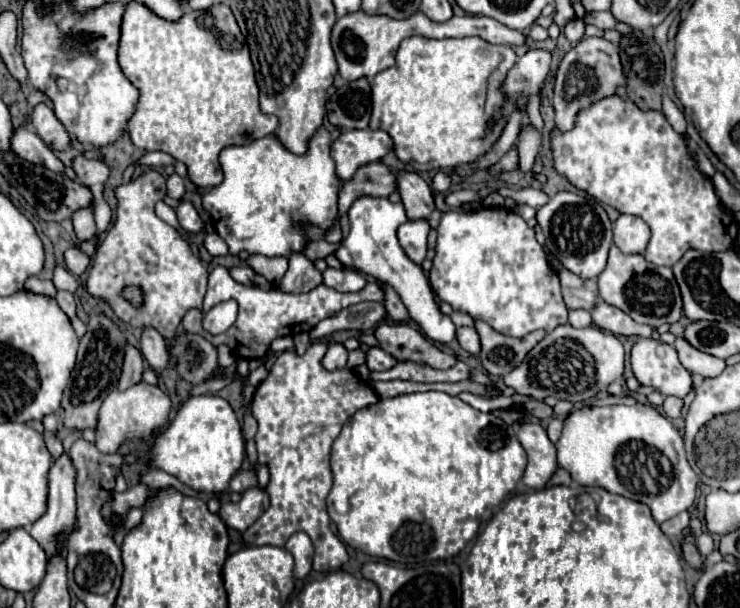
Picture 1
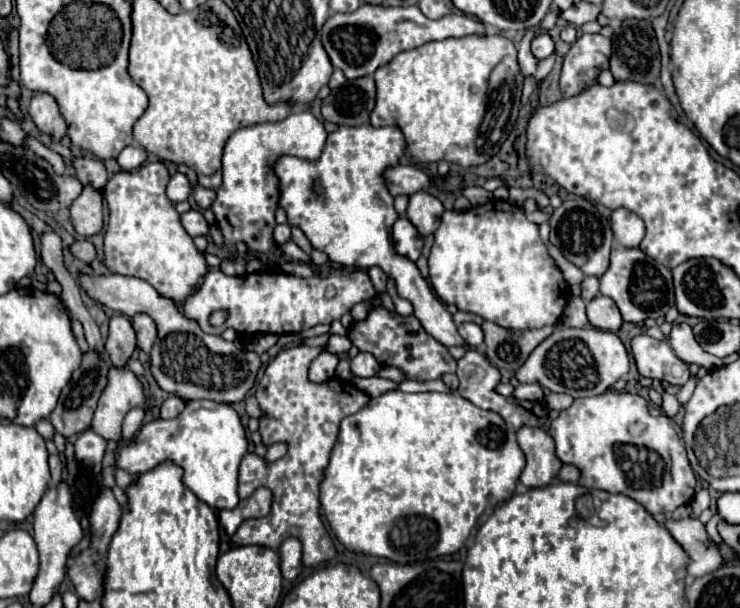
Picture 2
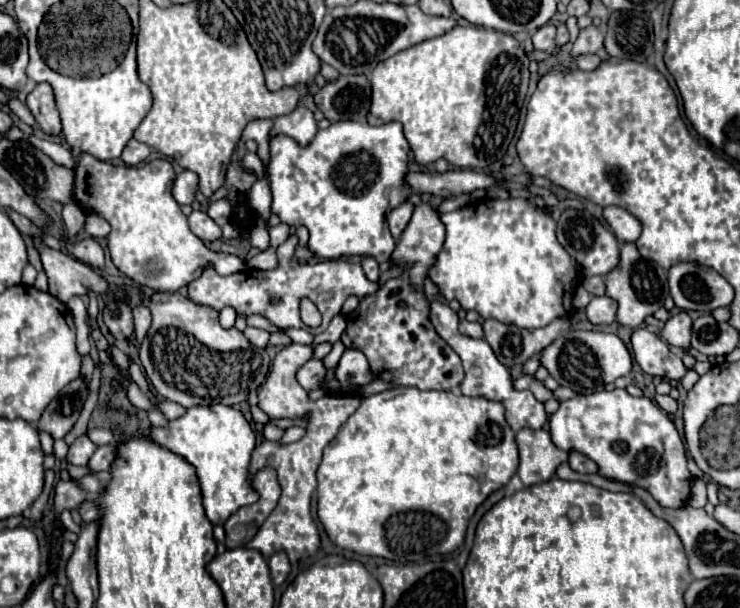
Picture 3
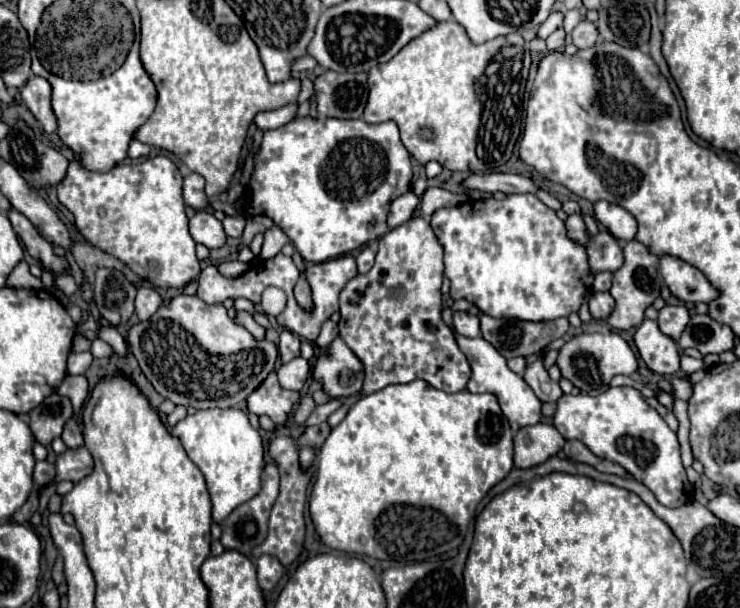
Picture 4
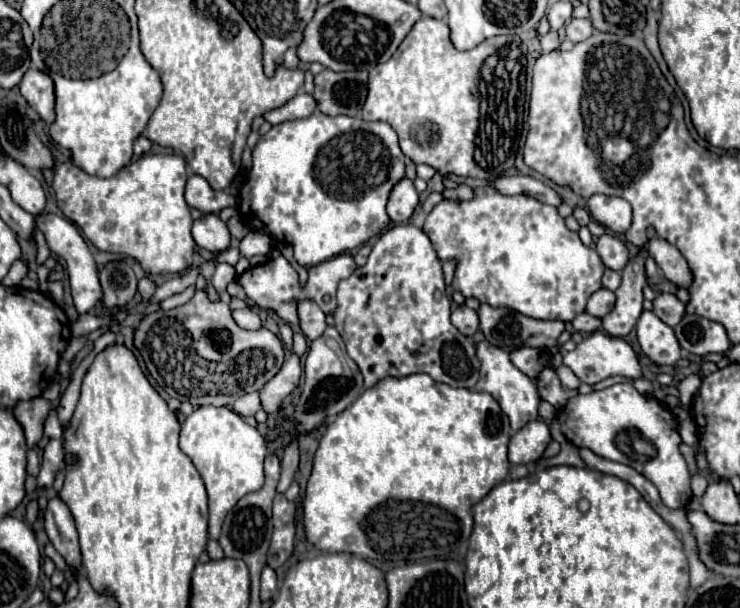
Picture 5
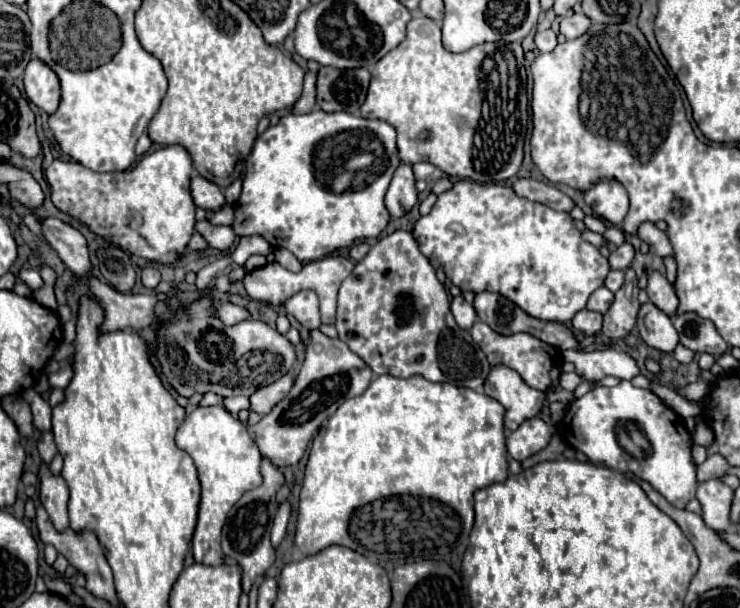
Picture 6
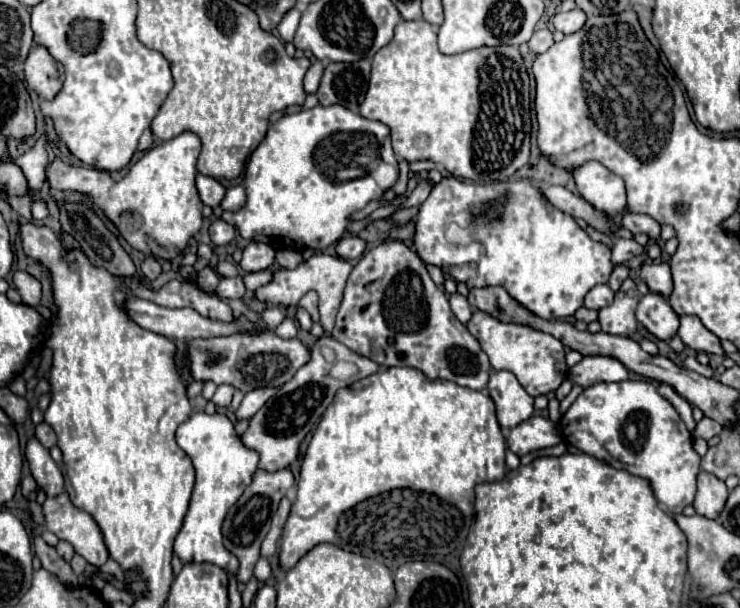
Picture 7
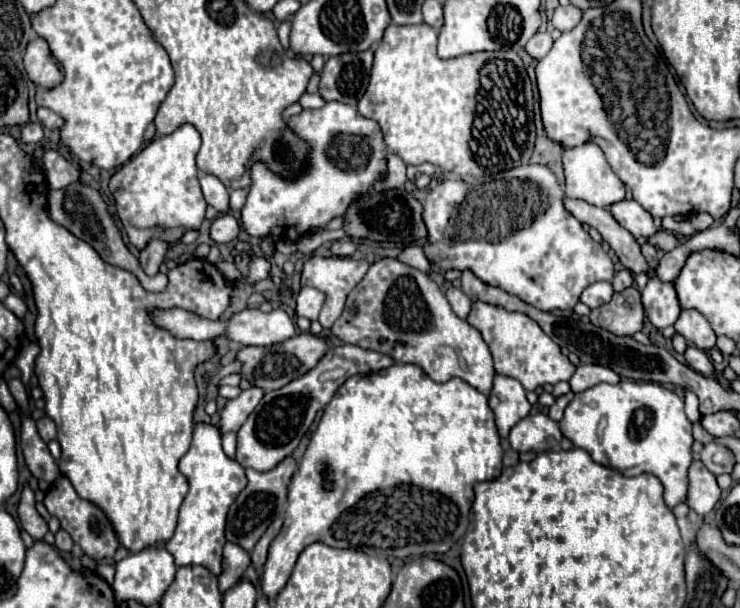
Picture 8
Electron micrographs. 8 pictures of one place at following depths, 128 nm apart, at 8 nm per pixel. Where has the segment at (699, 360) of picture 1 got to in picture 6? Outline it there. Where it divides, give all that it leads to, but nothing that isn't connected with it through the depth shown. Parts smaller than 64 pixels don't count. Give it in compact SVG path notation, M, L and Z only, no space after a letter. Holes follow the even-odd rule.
M652 272L648 276L648 288L646 288L648 296L650 296L650 302L660 308L666 316L676 316L676 310L678 310L678 296L672 288L672 284L668 284L666 276L658 274L658 272Z

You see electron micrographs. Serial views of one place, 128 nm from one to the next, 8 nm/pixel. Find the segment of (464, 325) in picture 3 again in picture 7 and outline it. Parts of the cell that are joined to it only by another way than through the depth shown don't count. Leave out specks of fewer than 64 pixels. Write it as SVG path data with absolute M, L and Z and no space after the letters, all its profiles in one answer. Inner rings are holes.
M450 294L450 308L454 312L454 316L462 322L462 324L468 324L468 320L472 318L472 308L468 304L468 300L462 296L462 294Z

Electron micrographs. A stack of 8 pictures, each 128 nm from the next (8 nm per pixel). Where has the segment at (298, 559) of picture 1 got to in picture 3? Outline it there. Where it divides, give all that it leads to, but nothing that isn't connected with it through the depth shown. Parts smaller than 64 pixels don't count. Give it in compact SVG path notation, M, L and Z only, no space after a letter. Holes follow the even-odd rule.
M284 550L276 552L268 560L268 566L270 566L270 572L272 572L272 582L276 586L280 586L288 578L288 574L290 574L290 560L288 560L288 554Z

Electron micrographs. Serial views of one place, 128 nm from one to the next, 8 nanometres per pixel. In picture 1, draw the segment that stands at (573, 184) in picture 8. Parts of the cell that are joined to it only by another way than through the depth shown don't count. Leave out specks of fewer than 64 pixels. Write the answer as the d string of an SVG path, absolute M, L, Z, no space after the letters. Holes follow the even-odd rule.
M620 214L614 222L614 244L624 254L642 254L650 242L650 228L644 220L630 214Z

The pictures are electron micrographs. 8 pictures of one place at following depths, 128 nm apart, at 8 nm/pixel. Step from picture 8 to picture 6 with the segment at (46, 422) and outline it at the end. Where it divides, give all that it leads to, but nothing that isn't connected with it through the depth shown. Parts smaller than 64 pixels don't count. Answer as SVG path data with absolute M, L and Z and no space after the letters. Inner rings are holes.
M46 432L46 434L40 436L40 440L38 440L38 452L40 452L40 458L42 458L44 464L50 464L52 458L58 454L56 444L52 440L52 432Z

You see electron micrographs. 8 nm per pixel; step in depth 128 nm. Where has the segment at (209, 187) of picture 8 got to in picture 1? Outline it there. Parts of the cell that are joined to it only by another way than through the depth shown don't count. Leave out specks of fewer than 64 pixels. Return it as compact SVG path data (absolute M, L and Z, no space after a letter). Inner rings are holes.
M172 174L168 178L168 196L180 200L182 194L184 194L184 182L182 182L182 178L178 174Z

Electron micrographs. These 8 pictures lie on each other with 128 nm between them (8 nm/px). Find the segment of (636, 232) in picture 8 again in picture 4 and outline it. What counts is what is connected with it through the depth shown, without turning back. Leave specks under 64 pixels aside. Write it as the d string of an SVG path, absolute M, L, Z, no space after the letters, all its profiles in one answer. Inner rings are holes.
M662 256L660 258L660 274L670 288L670 292L684 304L710 304L720 296L720 292L708 282L708 278L694 266L684 260Z

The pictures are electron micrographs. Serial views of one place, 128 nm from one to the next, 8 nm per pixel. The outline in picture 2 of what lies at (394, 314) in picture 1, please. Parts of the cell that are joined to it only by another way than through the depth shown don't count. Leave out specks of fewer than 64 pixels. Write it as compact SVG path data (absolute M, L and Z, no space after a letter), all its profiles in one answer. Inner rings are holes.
M370 268L370 270L368 270L368 276L370 276L370 280L372 280L372 284L374 284L374 288L376 288L378 292L386 292L388 276L386 276L380 268Z

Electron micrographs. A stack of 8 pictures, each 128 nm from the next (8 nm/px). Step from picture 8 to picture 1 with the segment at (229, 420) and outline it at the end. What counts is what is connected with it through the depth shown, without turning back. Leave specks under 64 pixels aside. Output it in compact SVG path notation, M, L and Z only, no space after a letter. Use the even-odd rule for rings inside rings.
M340 342L330 344L328 352L326 352L324 360L322 360L324 368L328 368L328 370L340 370L340 368L346 366L346 362L348 362L348 350L344 348L344 344L340 344Z

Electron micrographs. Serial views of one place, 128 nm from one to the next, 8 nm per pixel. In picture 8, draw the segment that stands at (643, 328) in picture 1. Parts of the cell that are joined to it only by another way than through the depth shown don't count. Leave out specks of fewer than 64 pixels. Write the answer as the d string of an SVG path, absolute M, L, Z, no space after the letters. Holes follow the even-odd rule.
M596 282L596 284L590 284L582 292L580 302L584 302L590 308L598 308L598 306L606 304L612 298L612 294L614 294L614 290L612 290L612 284L610 282Z

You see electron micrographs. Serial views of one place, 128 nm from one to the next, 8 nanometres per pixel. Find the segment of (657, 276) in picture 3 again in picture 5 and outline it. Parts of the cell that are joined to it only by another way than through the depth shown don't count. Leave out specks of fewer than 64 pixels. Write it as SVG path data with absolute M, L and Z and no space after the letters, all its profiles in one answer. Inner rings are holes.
M648 242L646 246L626 264L622 270L622 284L618 286L616 294L616 306L614 310L602 318L602 328L610 336L626 336L638 322L642 314L642 302L644 302L644 286L646 286L646 274L644 264L648 258Z

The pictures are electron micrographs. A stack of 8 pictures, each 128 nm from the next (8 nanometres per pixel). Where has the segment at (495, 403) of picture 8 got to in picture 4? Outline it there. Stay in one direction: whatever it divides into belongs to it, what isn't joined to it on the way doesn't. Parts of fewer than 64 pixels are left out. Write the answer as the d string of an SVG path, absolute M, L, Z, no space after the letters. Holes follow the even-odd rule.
M448 306L442 308L442 320L444 324L452 330L460 350L466 354L468 358L468 364L472 368L472 378L468 382L468 390L470 392L490 392L498 398L500 402L500 408L504 412L504 416L508 418L510 426L512 426L512 432L518 432L520 428L524 426L534 426L542 420L542 402L536 398L536 394L532 392L532 388L518 376L514 374L508 366L506 366L506 358L500 356L496 352L496 348L486 342L484 338L466 338L466 336L460 336L452 324L452 310Z

